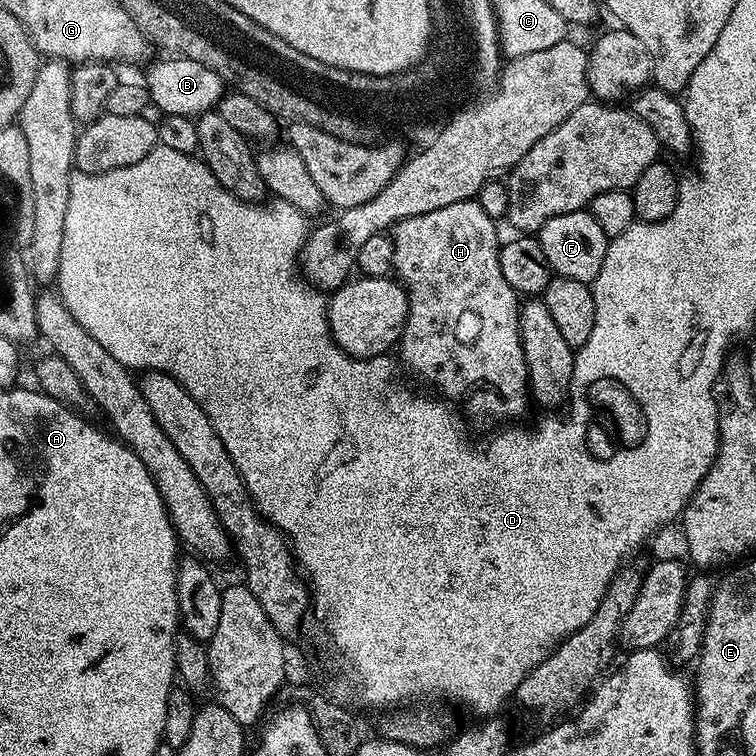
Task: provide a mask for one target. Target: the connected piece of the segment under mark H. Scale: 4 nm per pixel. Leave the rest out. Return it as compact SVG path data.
M476 198L454 202L454 206L442 206L442 210L430 210L430 214L418 214L392 225L392 272L408 291L408 317L400 335L398 360L405 369L416 372L418 379L433 384L445 401L455 402L469 417L512 422L530 405L528 367L520 337L522 300L510 282L502 278L502 240L496 237L496 228L497 221L482 210Z

